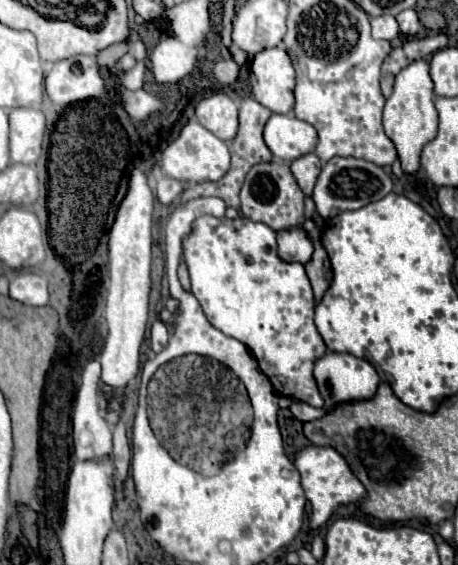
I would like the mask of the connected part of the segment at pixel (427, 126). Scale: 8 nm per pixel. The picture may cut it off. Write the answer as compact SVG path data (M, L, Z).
M417 58L409 62L395 78L393 94L385 102L383 110L385 134L393 140L401 166L407 174L415 174L419 168L419 156L423 146L437 134L437 110L433 106L433 80L429 76L429 62Z

